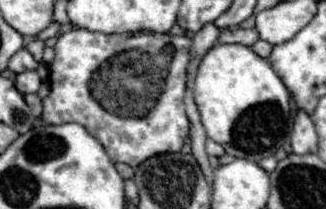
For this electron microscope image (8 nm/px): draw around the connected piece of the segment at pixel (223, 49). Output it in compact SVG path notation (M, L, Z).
M216 44L208 54L204 54L196 84L194 84L194 100L202 116L202 124L206 128L208 138L218 142L226 154L234 158L244 158L252 162L260 162L266 156L272 156L282 148L286 132L288 132L288 116L290 116L290 92L278 74L270 68L270 62L260 58L250 46L244 44Z

